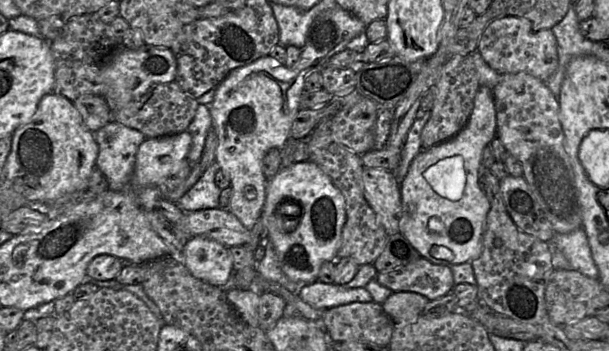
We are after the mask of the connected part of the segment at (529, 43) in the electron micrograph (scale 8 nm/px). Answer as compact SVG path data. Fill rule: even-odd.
M505 16L490 22L479 39L477 51L500 74L524 72L546 81L558 68L558 48L554 33L551 29L535 27L525 18Z

